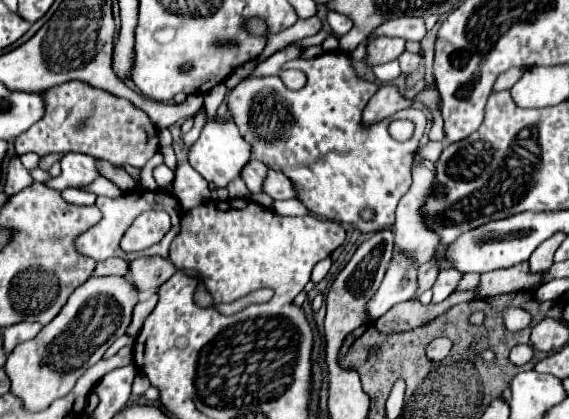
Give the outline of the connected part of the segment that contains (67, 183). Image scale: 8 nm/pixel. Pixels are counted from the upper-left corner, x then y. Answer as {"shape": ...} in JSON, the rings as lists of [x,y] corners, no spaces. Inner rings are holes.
{"shape":[[[67,153],[63,157],[63,173],[59,177],[49,177],[45,181],[51,189],[65,189],[65,187],[79,187],[89,185],[97,177],[95,159],[83,153]]]}

